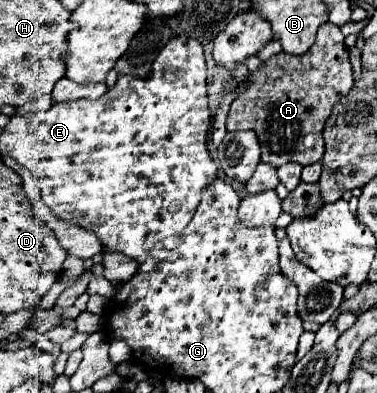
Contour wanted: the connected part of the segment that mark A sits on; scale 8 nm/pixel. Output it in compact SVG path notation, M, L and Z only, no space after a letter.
M333 23L321 25L317 39L313 47L305 55L289 55L289 53L279 53L271 57L263 67L253 73L249 81L249 89L241 95L235 97L229 109L227 117L227 131L255 131L257 139L261 143L261 161L281 167L285 163L299 163L299 165L311 165L321 161L325 145L323 145L323 127L325 121L331 115L333 105L349 93L353 85L353 73L351 73L351 63L349 63L349 49L343 43L343 33L339 27L333 27Z

